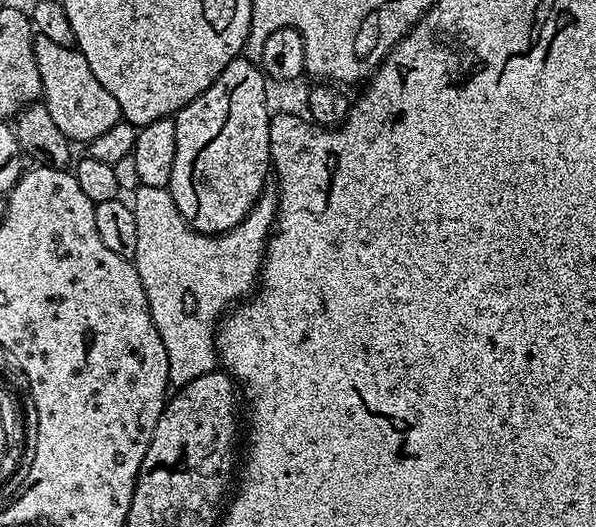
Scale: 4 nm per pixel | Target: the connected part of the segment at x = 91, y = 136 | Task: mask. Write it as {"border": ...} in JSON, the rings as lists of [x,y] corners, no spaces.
{"border":[[[40,36],[33,39],[33,51],[35,52],[35,64],[39,64],[39,80],[41,81],[41,97],[47,112],[51,112],[51,120],[55,120],[55,125],[59,127],[59,132],[69,138],[70,143],[88,144],[94,142],[103,132],[115,128],[117,122],[122,121],[121,109],[116,102],[115,96],[95,80],[95,72],[91,72],[91,64],[76,48],[63,48],[63,44],[54,44],[51,40]]]}

